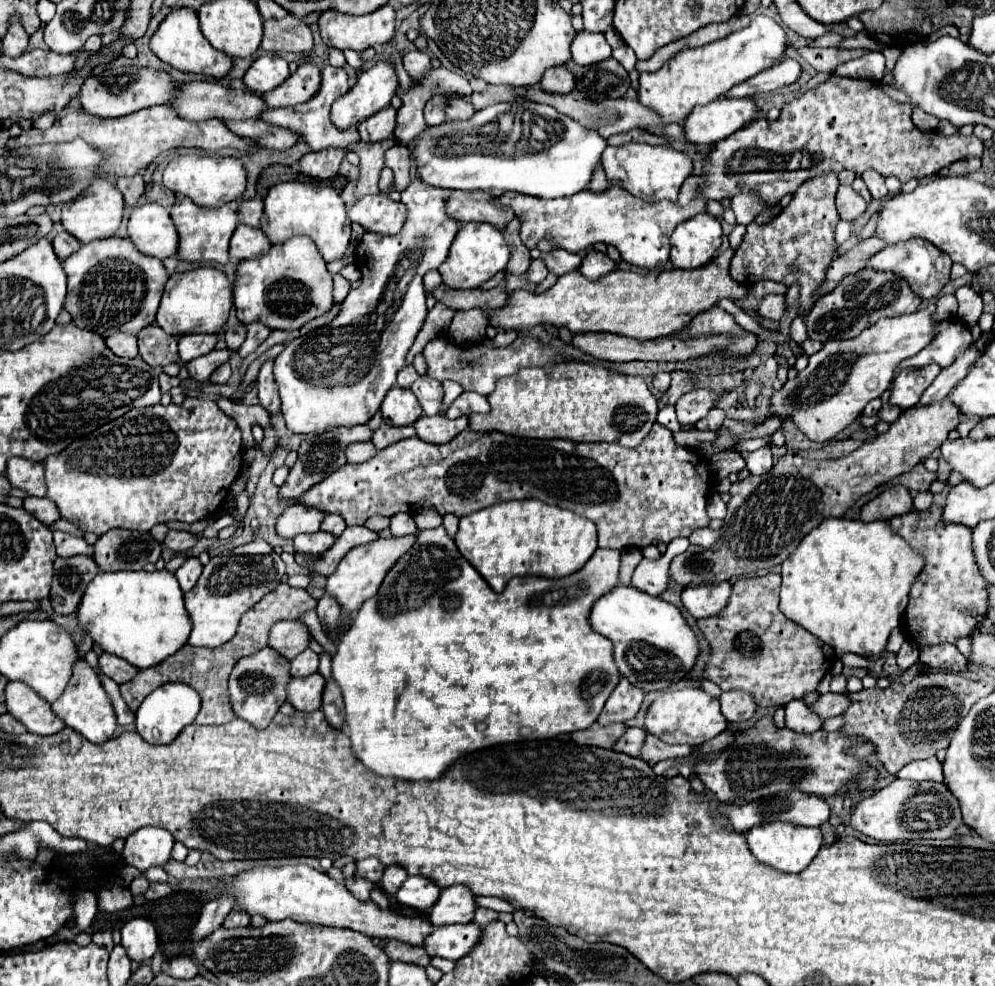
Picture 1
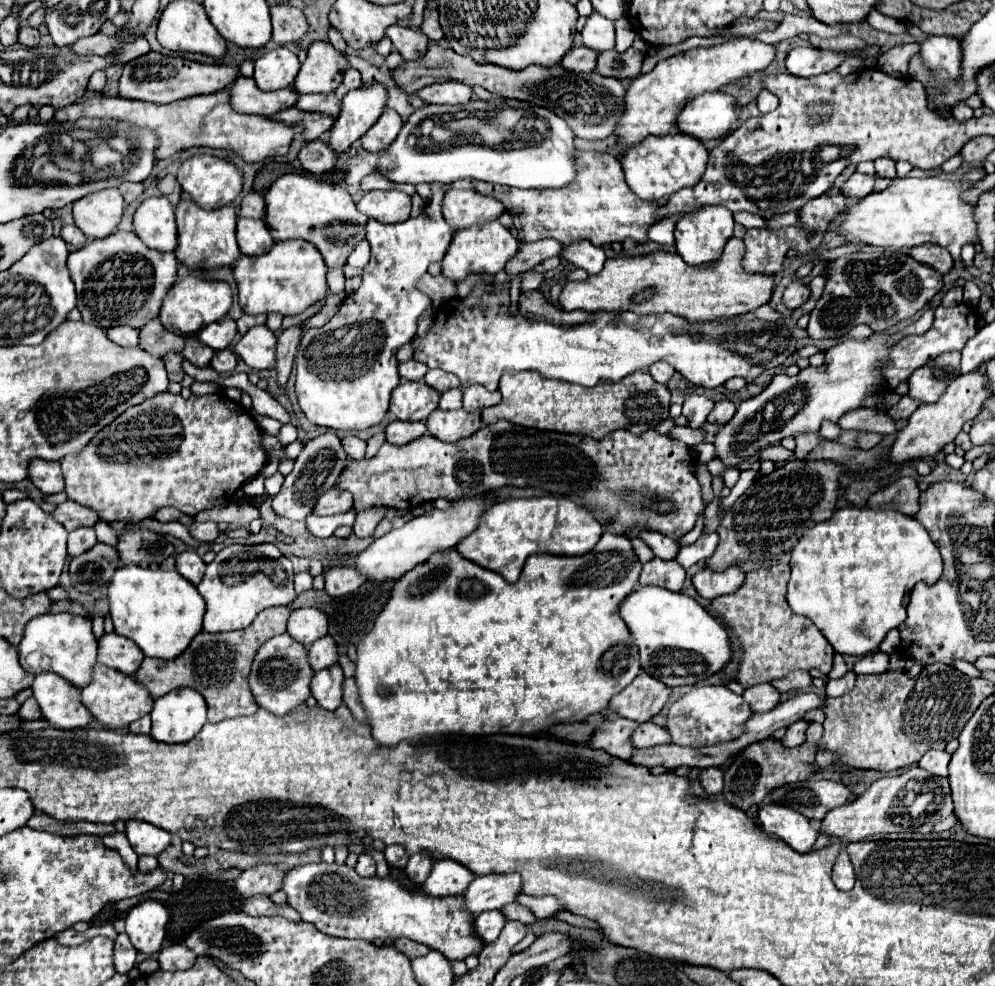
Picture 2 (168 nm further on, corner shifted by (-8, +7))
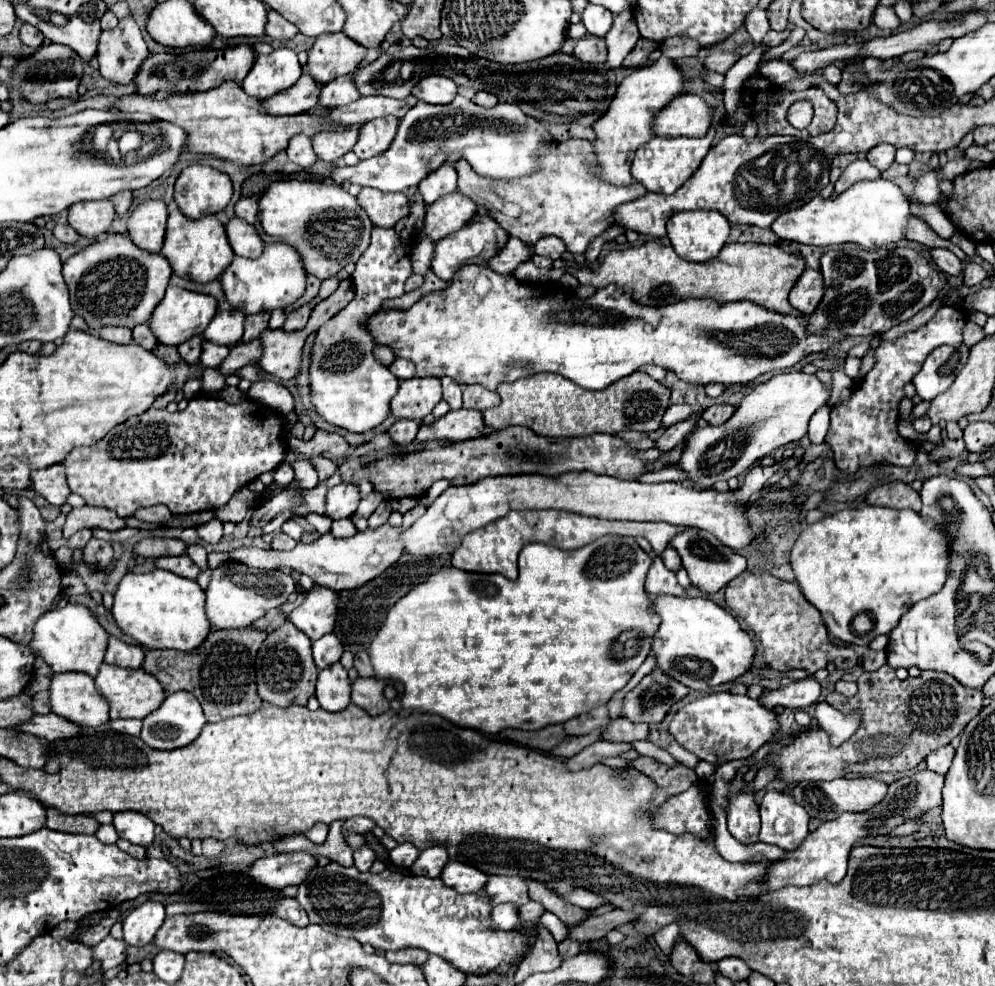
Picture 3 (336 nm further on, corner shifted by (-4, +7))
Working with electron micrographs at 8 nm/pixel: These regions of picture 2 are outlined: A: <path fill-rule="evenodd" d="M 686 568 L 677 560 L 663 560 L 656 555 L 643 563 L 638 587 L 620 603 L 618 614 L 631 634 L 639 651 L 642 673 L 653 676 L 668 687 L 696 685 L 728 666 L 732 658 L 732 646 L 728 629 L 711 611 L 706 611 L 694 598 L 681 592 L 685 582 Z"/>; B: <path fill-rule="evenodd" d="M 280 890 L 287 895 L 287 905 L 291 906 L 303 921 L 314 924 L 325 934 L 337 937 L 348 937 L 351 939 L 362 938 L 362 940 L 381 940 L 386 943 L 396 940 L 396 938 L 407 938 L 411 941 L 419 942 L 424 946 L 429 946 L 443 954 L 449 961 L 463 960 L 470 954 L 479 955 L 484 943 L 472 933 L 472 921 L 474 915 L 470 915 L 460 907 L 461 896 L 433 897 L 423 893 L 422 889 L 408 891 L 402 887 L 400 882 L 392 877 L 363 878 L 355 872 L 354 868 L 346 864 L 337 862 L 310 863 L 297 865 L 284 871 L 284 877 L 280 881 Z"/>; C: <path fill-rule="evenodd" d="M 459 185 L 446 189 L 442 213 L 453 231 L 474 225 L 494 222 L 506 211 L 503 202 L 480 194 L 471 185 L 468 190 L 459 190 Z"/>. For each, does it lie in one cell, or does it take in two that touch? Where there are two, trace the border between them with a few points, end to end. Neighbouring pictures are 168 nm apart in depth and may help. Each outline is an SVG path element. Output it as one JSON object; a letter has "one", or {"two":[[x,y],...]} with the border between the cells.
{"A":{"two":[[638,585],[658,585],[672,591],[680,591]]},"B":"one","C":"one"}

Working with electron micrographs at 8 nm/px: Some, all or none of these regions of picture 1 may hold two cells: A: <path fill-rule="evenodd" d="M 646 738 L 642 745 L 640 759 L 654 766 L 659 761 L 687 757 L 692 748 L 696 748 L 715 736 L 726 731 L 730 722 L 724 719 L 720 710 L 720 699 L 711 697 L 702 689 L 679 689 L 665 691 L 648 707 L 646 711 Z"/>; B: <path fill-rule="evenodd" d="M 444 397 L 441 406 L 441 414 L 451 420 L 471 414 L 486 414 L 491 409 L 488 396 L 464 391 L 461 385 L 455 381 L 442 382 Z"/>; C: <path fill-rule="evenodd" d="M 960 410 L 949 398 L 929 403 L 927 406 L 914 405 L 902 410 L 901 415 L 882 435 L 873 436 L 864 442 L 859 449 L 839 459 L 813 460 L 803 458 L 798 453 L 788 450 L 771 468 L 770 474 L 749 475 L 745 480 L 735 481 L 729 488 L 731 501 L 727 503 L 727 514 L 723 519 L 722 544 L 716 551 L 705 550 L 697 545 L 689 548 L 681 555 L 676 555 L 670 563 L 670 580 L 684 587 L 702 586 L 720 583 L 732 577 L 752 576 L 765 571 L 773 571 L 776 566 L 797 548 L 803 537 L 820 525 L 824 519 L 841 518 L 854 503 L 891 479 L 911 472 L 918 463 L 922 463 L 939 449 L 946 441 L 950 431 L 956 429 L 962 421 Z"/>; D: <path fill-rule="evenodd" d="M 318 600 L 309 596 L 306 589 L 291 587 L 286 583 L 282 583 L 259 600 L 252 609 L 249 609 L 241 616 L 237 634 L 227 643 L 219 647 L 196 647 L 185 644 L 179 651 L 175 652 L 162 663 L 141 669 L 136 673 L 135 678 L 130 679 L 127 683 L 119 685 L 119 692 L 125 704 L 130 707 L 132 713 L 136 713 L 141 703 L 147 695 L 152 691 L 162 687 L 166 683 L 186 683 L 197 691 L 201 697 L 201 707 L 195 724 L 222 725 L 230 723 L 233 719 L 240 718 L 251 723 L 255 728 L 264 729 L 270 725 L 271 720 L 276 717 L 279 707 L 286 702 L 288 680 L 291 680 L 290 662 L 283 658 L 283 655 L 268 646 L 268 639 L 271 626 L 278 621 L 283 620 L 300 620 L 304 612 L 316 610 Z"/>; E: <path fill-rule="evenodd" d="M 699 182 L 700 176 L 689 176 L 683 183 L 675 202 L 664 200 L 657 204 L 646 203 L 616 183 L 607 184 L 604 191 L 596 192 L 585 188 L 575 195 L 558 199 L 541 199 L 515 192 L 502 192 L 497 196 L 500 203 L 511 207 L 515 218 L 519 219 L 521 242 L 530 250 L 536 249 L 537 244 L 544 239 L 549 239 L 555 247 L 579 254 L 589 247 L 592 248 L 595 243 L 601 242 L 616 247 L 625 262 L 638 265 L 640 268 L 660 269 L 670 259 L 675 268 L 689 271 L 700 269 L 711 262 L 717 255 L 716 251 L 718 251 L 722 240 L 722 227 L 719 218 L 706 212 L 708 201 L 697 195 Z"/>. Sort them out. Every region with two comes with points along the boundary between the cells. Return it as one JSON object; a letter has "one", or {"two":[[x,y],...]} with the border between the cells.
{"A":{"two":[[646,732],[658,736],[667,743],[688,744],[692,747]]},"B":{"two":[[464,391],[452,401],[443,413]]},"C":"one","D":{"two":[[268,646],[241,657],[230,672],[227,693],[231,710],[236,717]]},"E":{"two":[[706,212],[698,212],[680,222],[674,228],[669,237],[670,258]]}}

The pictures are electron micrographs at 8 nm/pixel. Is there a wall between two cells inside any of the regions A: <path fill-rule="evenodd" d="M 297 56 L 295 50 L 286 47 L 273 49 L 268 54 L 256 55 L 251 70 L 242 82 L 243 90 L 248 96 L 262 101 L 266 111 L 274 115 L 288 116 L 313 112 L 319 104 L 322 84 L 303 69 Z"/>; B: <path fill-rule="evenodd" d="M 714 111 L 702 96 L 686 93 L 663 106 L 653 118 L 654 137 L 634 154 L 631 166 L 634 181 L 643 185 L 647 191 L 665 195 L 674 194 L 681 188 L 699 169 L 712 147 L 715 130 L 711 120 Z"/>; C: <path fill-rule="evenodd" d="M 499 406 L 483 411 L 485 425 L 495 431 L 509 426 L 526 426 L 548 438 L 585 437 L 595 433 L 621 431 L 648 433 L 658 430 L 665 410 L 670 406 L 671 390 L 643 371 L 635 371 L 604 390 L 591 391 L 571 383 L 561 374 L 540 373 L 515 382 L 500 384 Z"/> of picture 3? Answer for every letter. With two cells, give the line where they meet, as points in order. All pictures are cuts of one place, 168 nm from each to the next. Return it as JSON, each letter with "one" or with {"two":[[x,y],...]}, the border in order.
{"A":{"two":[[304,71],[289,88],[270,98],[261,100]]},"B":{"two":[[712,128],[700,137],[654,136]]},"C":"one"}

